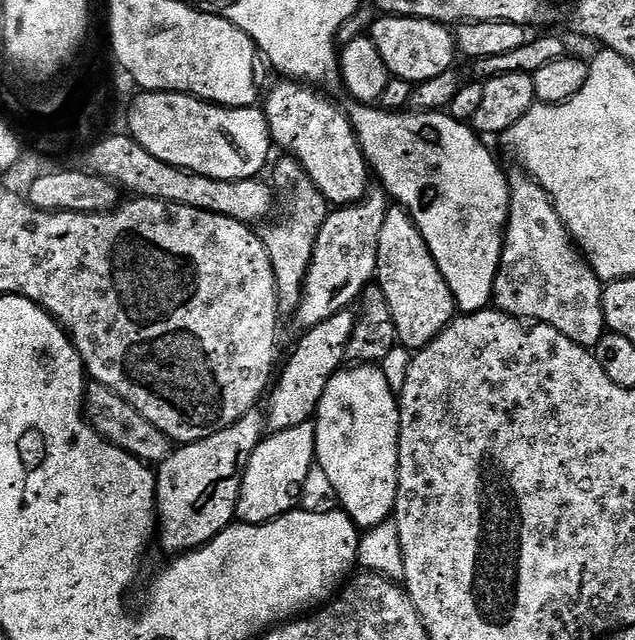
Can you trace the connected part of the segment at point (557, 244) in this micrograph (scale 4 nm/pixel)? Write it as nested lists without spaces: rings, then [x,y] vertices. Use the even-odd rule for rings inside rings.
[[[522,171],[517,172],[509,174],[510,214],[506,220],[506,238],[502,240],[500,267],[494,280],[493,308],[526,323],[550,325],[576,344],[593,347],[600,343],[600,339],[608,331],[602,306],[603,282],[599,281],[589,261],[566,230],[566,225],[550,202],[548,194],[533,177]]]

